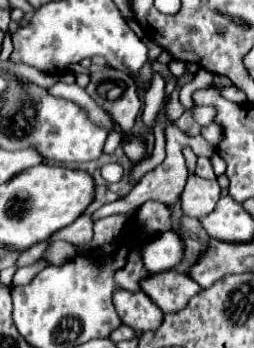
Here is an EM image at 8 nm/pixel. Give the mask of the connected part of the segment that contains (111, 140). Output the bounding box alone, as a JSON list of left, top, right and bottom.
[104,120,124,154]

